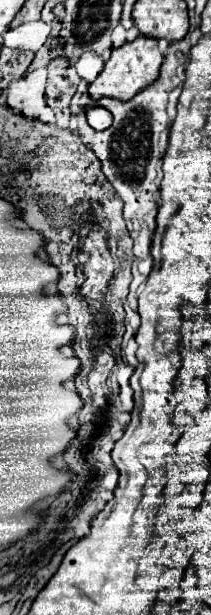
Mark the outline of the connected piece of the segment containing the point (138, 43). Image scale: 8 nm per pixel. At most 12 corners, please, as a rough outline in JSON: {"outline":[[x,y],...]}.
{"outline":[[139,34],[111,50],[93,98],[131,100],[157,78],[163,54]]}

